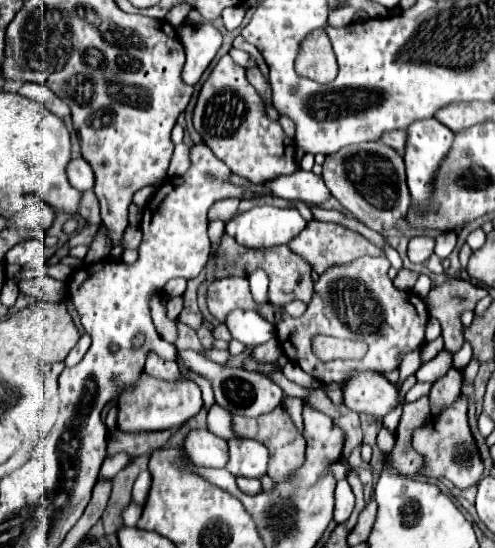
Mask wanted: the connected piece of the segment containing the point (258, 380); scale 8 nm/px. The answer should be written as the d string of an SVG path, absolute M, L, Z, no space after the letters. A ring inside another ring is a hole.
M180 350L178 356L198 374L206 376L210 382L212 382L212 388L214 388L214 396L216 396L216 404L230 410L232 414L238 414L238 416L248 416L248 418L258 418L262 414L268 414L272 412L274 408L278 408L278 404L282 402L282 388L276 386L270 378L262 376L262 374L256 374L256 372L248 372L244 370L242 366L240 368L230 368L230 366L222 366L222 364L216 364L192 350Z

